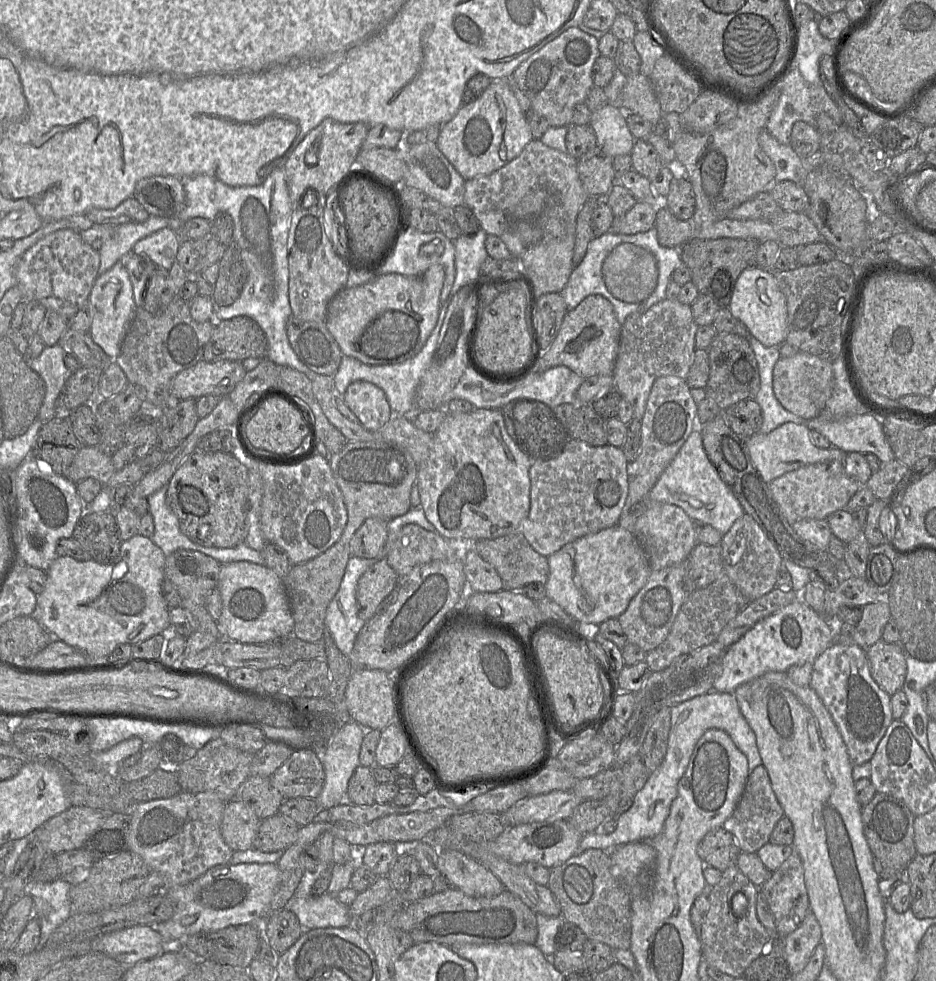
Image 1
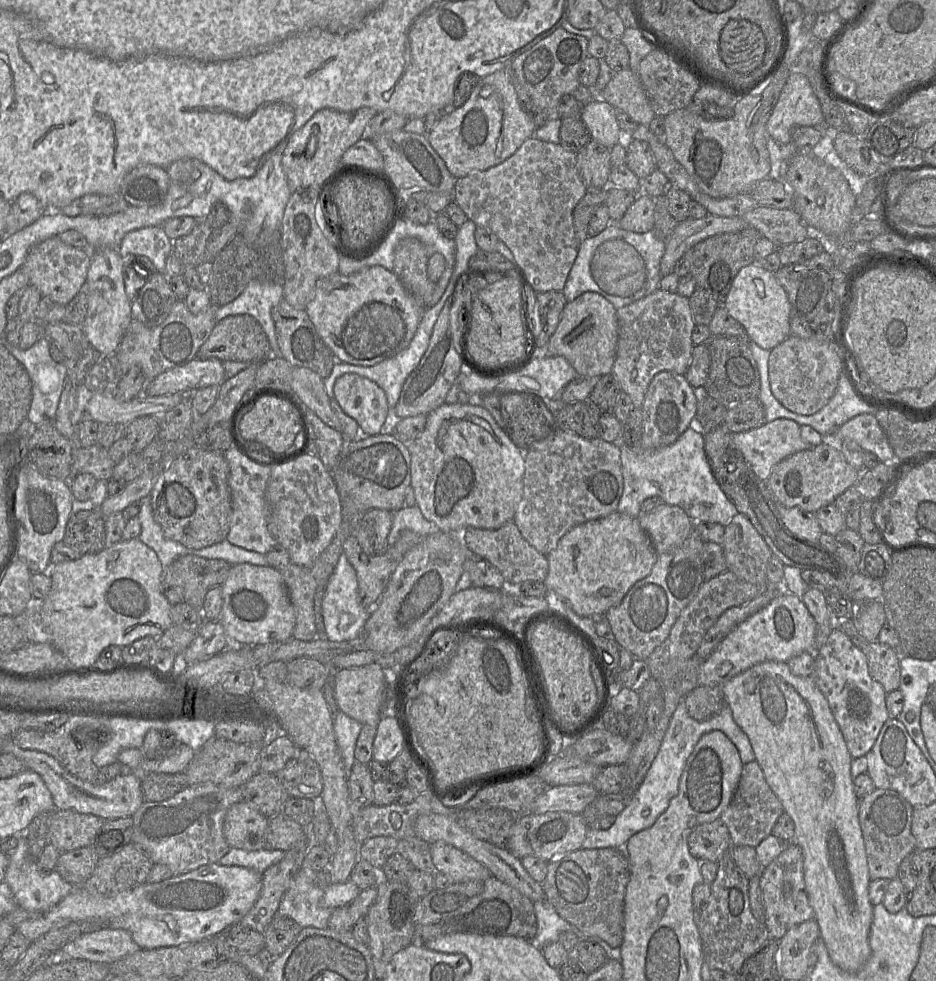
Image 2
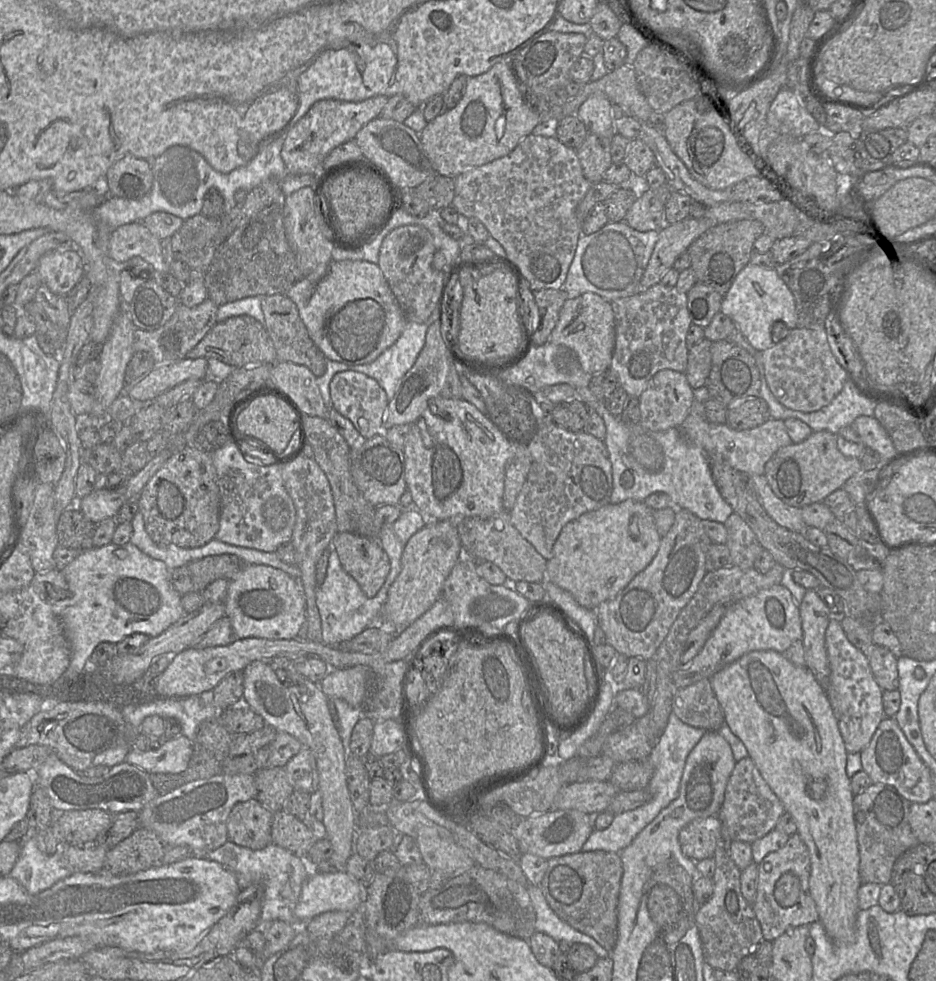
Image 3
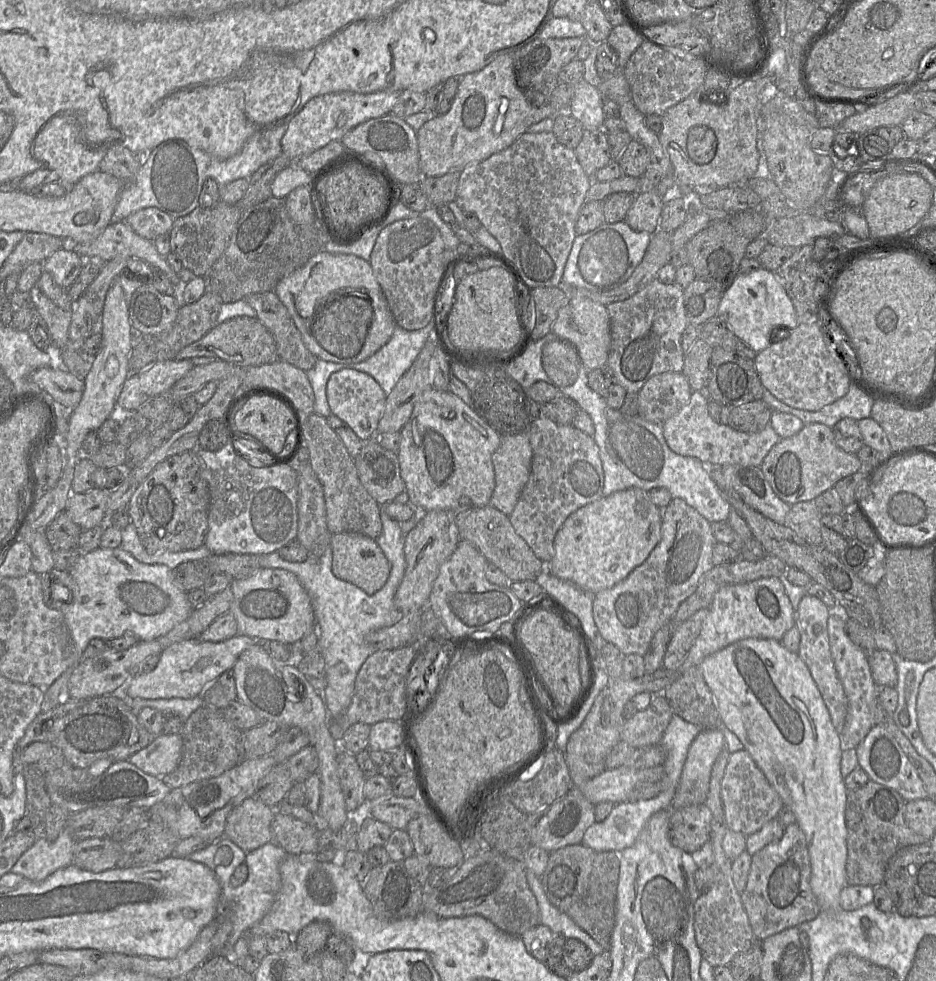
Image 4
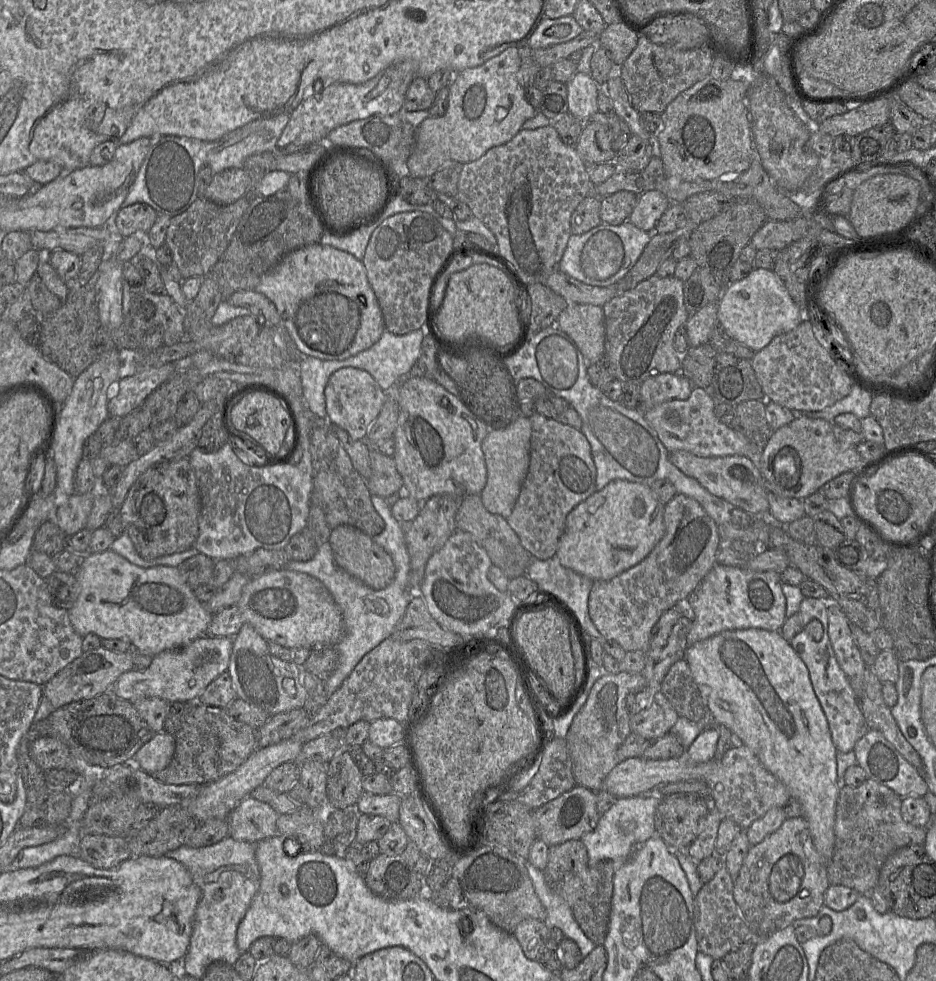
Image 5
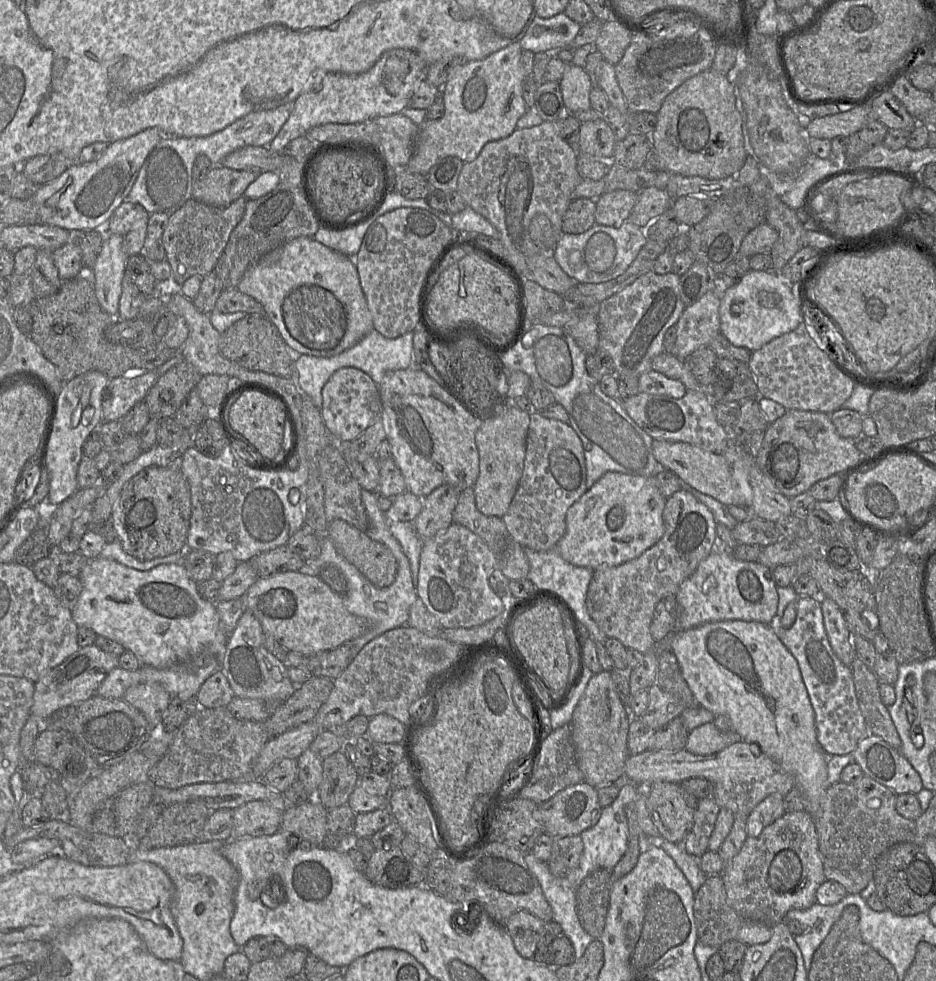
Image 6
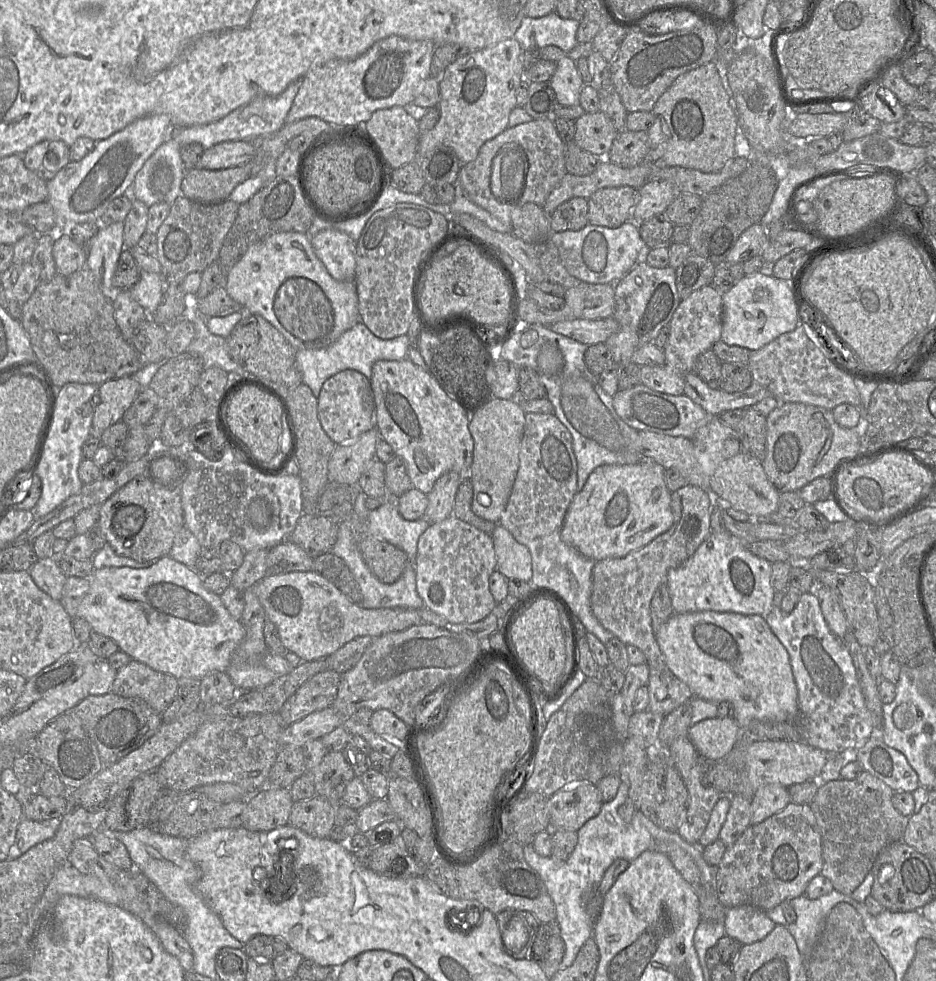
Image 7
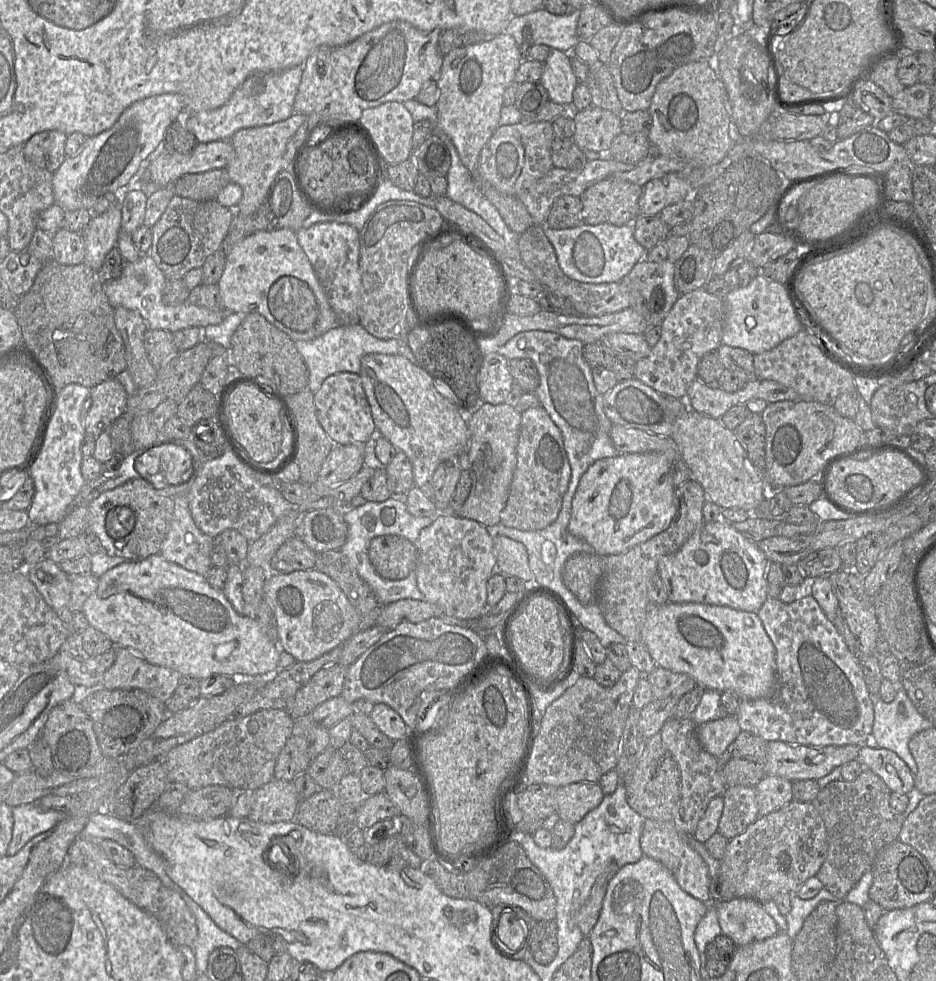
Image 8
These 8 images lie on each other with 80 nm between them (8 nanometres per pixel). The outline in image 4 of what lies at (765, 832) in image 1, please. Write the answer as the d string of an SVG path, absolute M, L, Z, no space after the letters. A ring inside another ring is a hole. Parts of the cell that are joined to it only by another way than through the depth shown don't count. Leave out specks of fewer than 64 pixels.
M745 749L730 753L721 780L720 792L727 828L742 833L746 837L759 831L767 822L777 818L783 807L780 796Z

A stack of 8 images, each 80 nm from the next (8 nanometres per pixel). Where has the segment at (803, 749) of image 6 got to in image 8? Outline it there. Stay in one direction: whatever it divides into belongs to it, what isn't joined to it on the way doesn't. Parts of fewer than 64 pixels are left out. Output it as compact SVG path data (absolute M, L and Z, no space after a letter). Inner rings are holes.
M648 600L640 643L657 666L688 675L697 686L705 690L715 690L719 693L730 691L740 701L769 697L776 690L775 648L762 621L754 612L700 603L667 602L662 605L650 605Z

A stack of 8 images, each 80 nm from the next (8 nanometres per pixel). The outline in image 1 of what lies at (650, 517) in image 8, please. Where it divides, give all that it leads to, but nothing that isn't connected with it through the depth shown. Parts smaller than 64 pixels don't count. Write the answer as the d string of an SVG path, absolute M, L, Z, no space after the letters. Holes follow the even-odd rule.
M618 524L565 544L547 557L549 577L544 584L546 597L580 622L600 624L610 618L618 618L631 599L645 585L651 573L647 556L631 531Z

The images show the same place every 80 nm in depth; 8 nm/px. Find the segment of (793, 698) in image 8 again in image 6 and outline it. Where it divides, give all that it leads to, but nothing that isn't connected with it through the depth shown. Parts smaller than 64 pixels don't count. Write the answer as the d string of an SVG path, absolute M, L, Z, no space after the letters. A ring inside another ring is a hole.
M798 597L796 601L796 620L790 628L782 628L781 617L777 614L769 625L798 663L814 711L819 745L828 756L852 754L858 743L870 733L858 704L851 668L844 665L831 648L823 623L821 604L812 597Z

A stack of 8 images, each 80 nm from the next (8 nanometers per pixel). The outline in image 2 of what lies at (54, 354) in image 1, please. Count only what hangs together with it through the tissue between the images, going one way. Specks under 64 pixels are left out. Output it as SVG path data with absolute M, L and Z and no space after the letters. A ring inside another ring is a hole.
M40 337L26 350L6 345L10 353L26 368L32 380L33 396L27 420L35 425L43 421L54 422L67 367L53 360L46 337Z

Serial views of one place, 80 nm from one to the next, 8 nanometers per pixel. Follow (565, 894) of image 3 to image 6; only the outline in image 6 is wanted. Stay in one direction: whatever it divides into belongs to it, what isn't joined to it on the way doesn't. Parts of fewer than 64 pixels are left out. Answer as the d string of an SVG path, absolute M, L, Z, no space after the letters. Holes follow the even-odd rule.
M579 835L553 838L551 855L547 862L552 875L565 877L579 865L583 843ZM600 868L590 873L576 892L576 912L583 929L599 940L605 927L610 893L612 870Z

